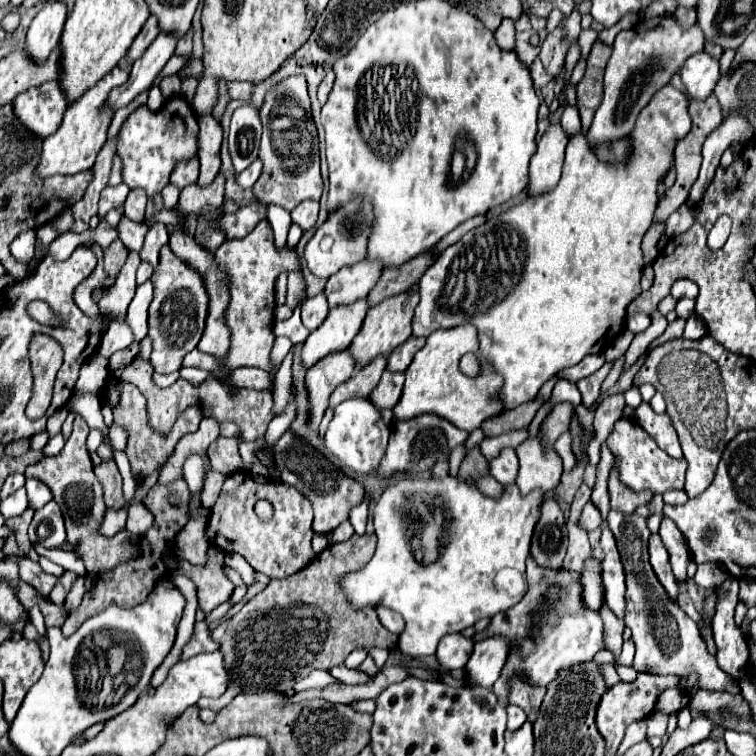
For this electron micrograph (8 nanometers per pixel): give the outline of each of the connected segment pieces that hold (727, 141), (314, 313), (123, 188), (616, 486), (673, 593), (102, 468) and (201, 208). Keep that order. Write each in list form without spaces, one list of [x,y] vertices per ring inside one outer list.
[[[732,111],[718,129],[714,129],[708,139],[704,141],[704,147],[702,147],[702,167],[700,167],[700,175],[696,179],[696,183],[692,185],[690,189],[690,197],[688,201],[692,205],[696,205],[700,201],[700,197],[704,195],[704,189],[708,187],[708,181],[712,181],[712,173],[716,171],[716,167],[720,165],[720,157],[722,153],[732,147],[734,143],[746,143],[748,139],[754,137],[754,129],[750,125],[750,121]]]
[[[318,293],[316,297],[308,297],[300,309],[302,309],[302,323],[309,330],[320,327],[330,311],[324,293]]]
[[[126,183],[118,185],[118,187],[110,187],[106,185],[104,191],[100,195],[100,203],[98,203],[98,216],[105,216],[106,211],[112,209],[112,207],[118,207],[126,201],[128,193],[130,193],[130,187]]]
[[[610,475],[608,481],[608,491],[610,491],[610,507],[622,513],[634,513],[640,505],[650,505],[654,493],[652,491],[632,491],[626,487],[618,475]]]
[[[652,533],[648,549],[650,549],[650,565],[652,565],[658,581],[666,589],[668,597],[672,601],[676,601],[678,599],[678,583],[676,583],[676,579],[672,575],[672,569],[670,569],[670,561],[668,561],[670,555],[668,555],[668,551],[666,551],[666,547],[664,547],[658,533]]]
[[[102,461],[94,469],[98,481],[104,487],[104,503],[110,509],[122,509],[124,507],[124,495],[122,495],[122,477],[118,473],[118,467],[114,461]]]
[[[222,173],[216,175],[216,179],[208,187],[200,185],[188,185],[180,193],[180,211],[188,213],[204,213],[206,209],[216,209],[216,205],[222,205],[224,201],[224,183],[226,177]]]

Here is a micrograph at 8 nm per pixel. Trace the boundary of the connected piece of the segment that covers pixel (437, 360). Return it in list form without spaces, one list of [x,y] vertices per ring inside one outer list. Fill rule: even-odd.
[[[474,325],[438,329],[426,339],[426,345],[416,353],[414,361],[406,369],[404,393],[400,397],[400,405],[396,405],[394,409],[394,415],[396,415],[396,421],[400,419],[406,421],[422,413],[434,413],[452,421],[458,429],[472,433],[486,419],[506,411],[500,399],[502,385],[504,385],[502,375],[494,371],[492,363],[484,355],[478,353],[478,335]],[[466,353],[474,353],[482,365],[482,375],[476,379],[466,377],[458,367],[460,357]]]

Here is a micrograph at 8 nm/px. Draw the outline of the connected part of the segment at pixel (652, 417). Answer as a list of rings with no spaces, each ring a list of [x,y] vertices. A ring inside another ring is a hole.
[[[642,402],[636,409],[636,421],[644,431],[648,431],[658,441],[658,445],[668,455],[677,459],[683,457],[678,435],[666,413],[658,415],[652,411],[650,403]]]

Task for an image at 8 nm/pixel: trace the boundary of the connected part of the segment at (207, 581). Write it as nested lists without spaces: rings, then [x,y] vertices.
[[[212,547],[208,549],[206,567],[194,567],[184,559],[170,559],[170,563],[168,563],[172,573],[184,573],[196,583],[198,607],[206,615],[220,603],[228,601],[234,591],[234,583],[230,579],[226,579],[224,571],[222,571],[222,563],[224,563],[224,553],[220,553],[218,549],[212,549]]]

